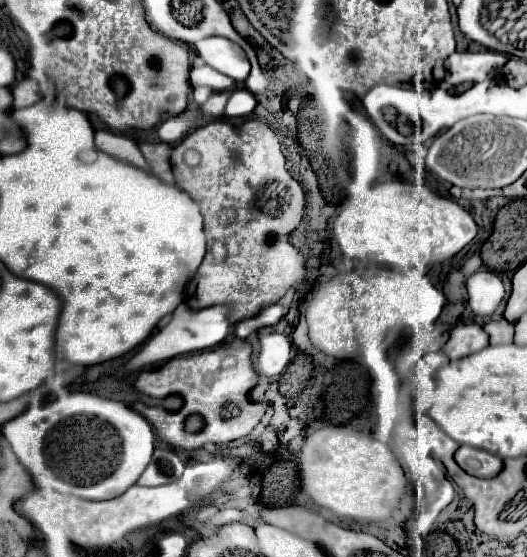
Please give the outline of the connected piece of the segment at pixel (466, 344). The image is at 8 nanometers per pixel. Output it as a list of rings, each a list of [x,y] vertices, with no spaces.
[[[460,323],[450,329],[450,337],[444,343],[444,355],[452,359],[462,359],[480,349],[488,347],[488,335],[478,323]]]

